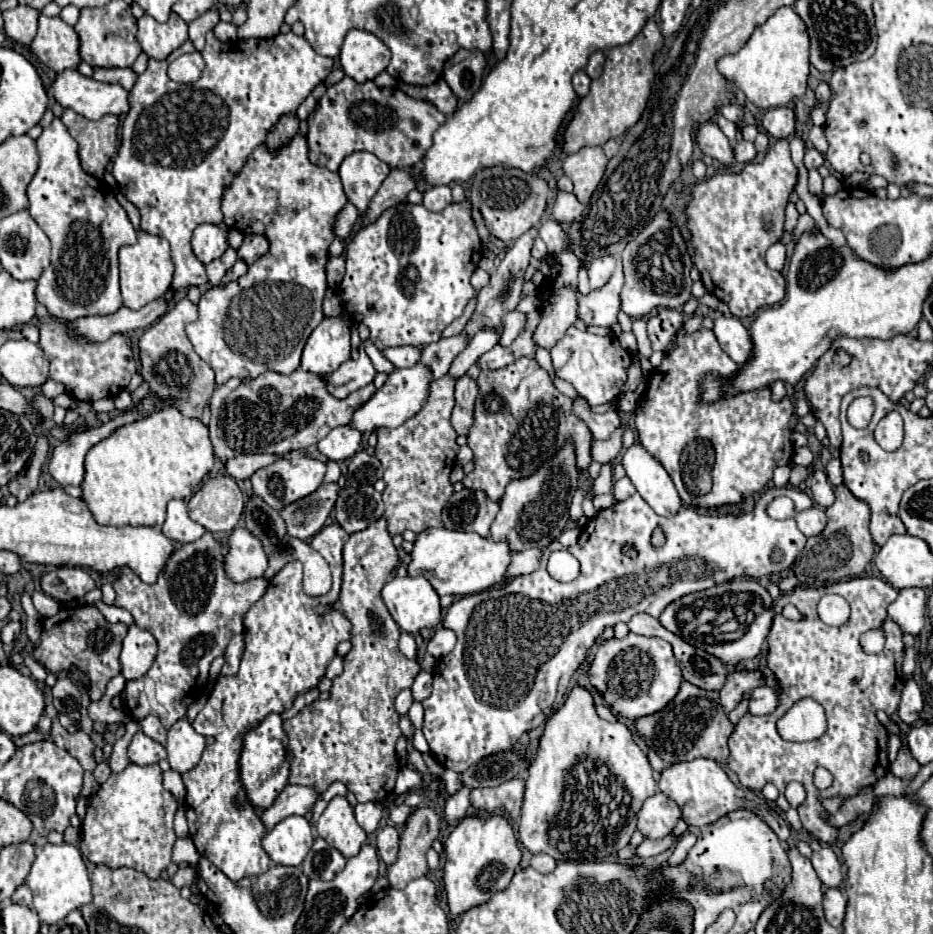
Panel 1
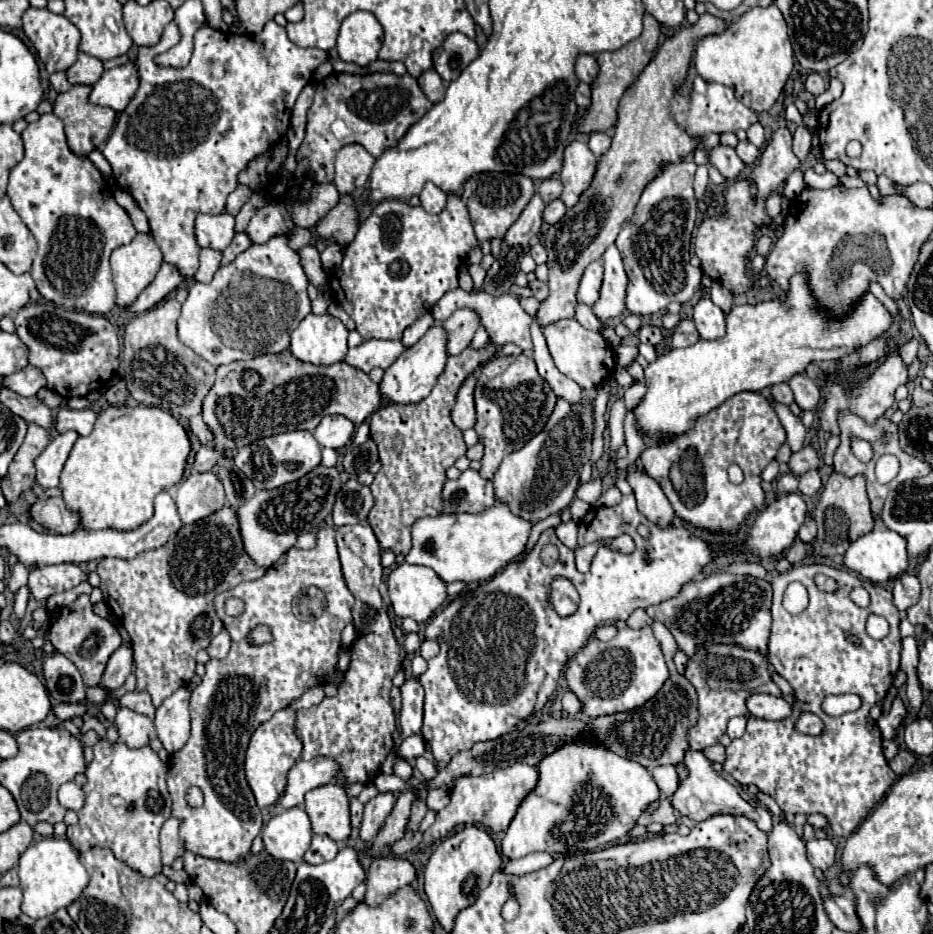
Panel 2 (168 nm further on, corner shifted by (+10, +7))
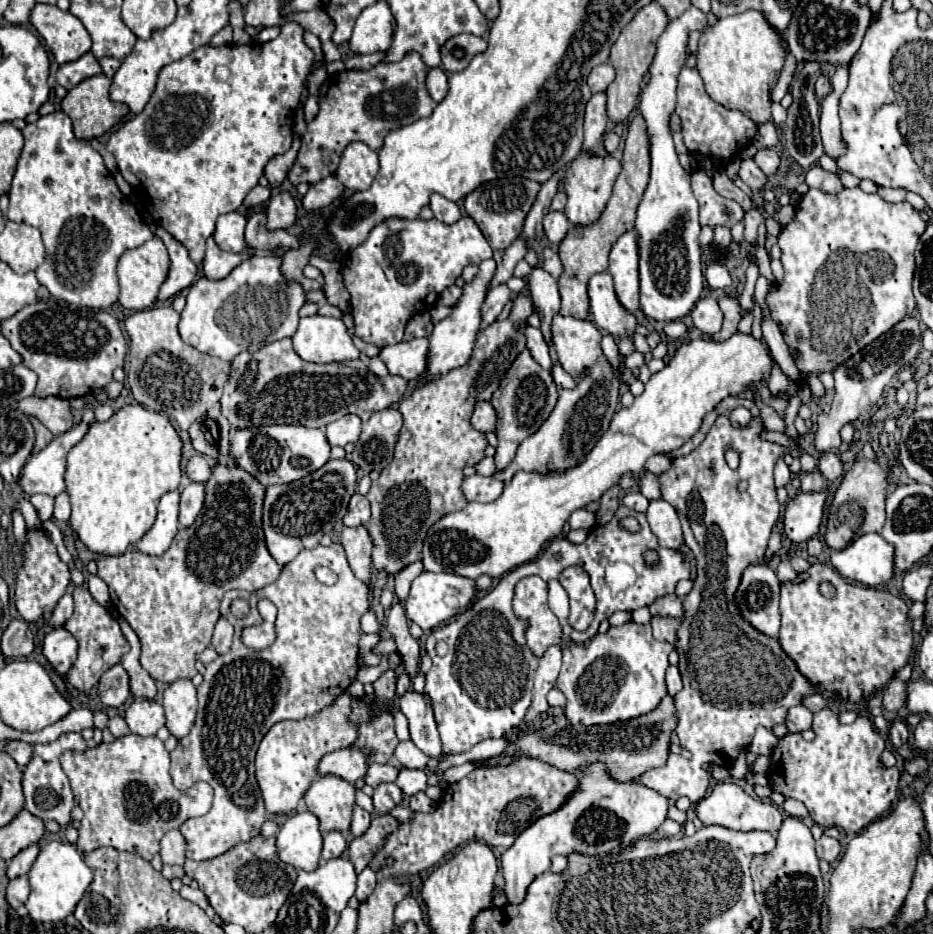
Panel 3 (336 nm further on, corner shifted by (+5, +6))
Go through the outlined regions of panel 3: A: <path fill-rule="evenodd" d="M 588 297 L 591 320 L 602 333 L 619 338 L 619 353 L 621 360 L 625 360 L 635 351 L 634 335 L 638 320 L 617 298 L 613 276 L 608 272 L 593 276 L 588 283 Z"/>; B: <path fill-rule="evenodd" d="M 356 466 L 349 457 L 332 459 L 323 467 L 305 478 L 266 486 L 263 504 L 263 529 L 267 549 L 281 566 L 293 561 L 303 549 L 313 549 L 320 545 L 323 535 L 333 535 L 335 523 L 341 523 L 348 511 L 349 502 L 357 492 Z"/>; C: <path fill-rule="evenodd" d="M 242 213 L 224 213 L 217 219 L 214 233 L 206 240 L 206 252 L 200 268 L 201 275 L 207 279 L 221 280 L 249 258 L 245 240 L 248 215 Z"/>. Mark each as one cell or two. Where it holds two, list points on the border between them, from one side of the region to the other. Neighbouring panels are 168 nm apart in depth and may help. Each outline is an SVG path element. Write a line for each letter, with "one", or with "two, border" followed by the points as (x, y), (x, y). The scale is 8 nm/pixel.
A: one
B: one
C: two, border (212, 236), (215, 242), (224, 250), (246, 253)

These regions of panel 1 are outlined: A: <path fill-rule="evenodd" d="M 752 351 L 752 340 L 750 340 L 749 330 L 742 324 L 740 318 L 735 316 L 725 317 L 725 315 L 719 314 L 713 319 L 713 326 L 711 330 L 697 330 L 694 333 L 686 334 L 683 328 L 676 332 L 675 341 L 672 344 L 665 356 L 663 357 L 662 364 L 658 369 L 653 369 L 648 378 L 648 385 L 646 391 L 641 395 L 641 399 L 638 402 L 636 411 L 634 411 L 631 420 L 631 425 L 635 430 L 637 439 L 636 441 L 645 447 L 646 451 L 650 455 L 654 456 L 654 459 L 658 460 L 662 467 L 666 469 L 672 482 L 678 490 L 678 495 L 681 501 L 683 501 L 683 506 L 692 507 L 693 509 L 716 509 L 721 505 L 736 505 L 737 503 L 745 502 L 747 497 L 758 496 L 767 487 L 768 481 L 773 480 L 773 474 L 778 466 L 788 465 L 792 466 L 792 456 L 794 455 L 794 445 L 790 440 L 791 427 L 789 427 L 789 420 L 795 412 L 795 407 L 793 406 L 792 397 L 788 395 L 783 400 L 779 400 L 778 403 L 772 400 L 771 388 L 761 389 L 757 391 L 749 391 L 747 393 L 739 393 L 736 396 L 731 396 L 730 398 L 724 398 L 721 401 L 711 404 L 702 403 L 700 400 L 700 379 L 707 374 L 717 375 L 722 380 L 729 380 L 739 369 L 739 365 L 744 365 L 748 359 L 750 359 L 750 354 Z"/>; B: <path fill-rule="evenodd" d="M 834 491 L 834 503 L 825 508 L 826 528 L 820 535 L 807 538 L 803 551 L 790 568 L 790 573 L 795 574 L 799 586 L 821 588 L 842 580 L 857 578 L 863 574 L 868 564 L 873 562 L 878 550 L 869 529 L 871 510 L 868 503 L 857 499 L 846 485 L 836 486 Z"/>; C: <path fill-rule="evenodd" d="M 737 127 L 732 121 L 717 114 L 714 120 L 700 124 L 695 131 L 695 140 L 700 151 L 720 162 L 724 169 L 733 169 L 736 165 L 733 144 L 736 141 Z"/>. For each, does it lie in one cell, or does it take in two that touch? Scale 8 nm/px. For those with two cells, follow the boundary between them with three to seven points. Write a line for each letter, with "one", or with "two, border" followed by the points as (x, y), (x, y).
A: two, border (711, 329), (717, 344), (738, 366)
B: one
C: two, border (714, 120), (719, 130), (732, 144)

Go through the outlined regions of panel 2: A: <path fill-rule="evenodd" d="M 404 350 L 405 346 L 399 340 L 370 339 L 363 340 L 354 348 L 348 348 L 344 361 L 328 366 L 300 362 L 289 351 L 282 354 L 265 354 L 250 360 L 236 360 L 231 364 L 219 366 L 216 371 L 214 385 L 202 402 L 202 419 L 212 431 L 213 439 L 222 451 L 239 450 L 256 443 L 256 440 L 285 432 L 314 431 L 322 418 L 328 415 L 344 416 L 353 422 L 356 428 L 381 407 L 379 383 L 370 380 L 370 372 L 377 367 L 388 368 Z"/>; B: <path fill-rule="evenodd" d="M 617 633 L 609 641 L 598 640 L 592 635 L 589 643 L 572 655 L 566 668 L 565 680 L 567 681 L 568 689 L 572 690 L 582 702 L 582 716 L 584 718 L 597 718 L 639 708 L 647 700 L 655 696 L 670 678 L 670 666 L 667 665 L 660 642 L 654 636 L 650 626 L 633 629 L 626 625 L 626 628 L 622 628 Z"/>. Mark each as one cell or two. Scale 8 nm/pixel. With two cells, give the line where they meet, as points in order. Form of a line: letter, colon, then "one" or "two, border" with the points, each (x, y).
A: two, border (342, 361), (355, 367), (368, 375)
B: one

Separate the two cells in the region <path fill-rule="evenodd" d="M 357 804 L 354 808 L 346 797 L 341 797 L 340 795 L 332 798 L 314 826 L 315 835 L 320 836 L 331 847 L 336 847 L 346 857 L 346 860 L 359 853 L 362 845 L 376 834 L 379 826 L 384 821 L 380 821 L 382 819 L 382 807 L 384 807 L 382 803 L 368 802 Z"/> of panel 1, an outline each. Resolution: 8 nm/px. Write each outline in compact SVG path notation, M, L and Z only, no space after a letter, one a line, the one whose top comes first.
M338 795L329 801L323 812L314 826L315 835L336 847L346 860L356 856L369 838L356 822L355 808L346 797Z
M357 803L355 807L356 822L367 833L368 838L376 834L380 825L384 820L382 819L382 803Z

